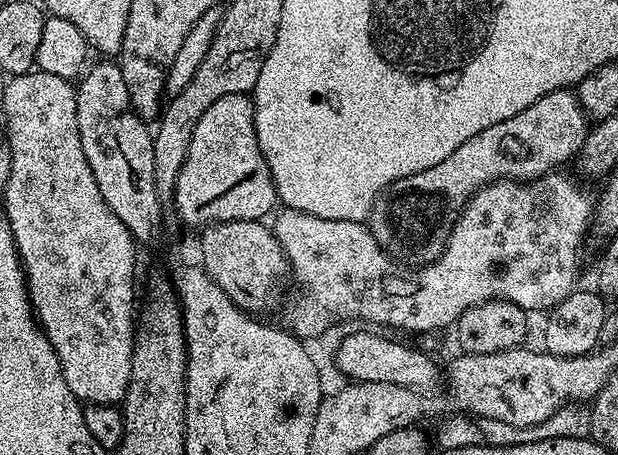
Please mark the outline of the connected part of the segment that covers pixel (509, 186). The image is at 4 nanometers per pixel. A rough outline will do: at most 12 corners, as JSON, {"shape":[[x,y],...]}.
{"shape":[[493,182],[412,273],[362,221],[281,208],[289,333],[408,333],[577,288],[594,201]]}

